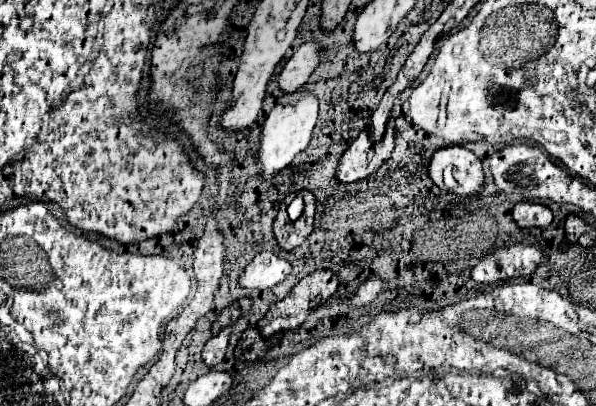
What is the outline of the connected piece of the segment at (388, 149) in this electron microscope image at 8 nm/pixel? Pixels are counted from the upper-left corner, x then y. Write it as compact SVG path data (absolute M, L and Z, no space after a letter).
M390 119L386 127L386 135L382 143L372 143L368 137L368 129L360 133L360 137L348 145L342 153L342 159L336 167L336 181L354 183L364 179L380 169L380 165L390 159L394 151L394 121Z

